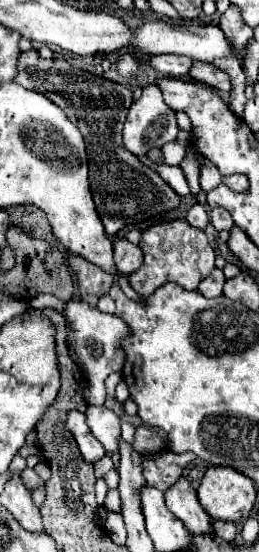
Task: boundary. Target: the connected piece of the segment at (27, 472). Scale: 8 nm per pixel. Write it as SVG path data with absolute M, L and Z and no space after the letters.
M24 469L24 471L20 471L20 479L22 479L22 483L24 483L28 489L36 489L38 485L44 483L32 469Z

